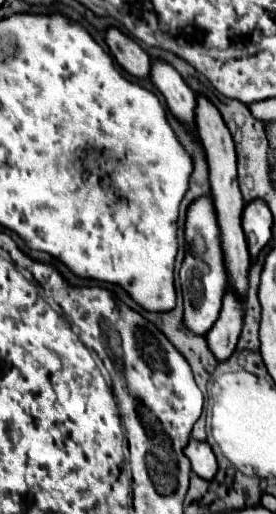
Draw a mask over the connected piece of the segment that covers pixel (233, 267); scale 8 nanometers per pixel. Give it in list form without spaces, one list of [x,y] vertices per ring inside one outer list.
[[[197,96],[197,130],[199,130],[199,138],[201,144],[205,148],[207,154],[207,164],[209,164],[209,180],[211,180],[211,194],[213,194],[213,202],[215,202],[215,210],[217,210],[217,218],[219,218],[219,228],[221,228],[221,246],[225,252],[225,266],[229,272],[229,286],[233,290],[237,290],[241,296],[247,292],[247,272],[249,272],[249,250],[247,250],[247,242],[243,236],[243,228],[241,228],[241,212],[243,212],[243,196],[237,184],[237,158],[235,158],[235,144],[233,138],[221,118],[221,114],[217,112],[217,108],[205,98],[205,96]]]

